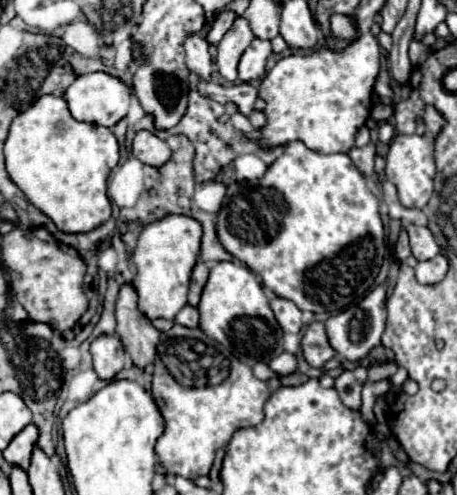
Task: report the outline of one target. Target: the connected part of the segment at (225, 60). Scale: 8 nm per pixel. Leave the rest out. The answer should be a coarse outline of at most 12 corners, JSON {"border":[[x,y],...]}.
{"border":[[244,16],[218,44],[216,70],[226,80],[236,80],[242,52],[254,40]]}

